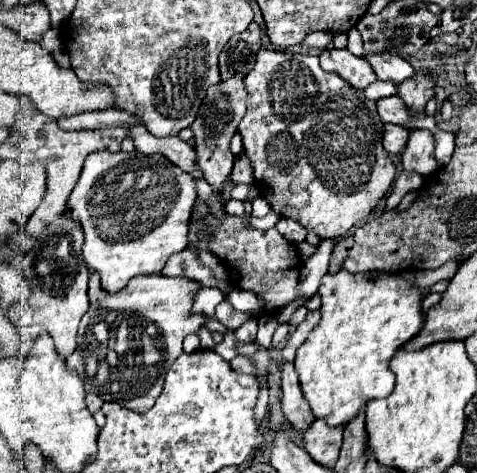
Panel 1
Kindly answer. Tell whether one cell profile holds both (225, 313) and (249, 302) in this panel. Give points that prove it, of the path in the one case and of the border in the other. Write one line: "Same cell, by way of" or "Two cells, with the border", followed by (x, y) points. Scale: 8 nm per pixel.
Two cells, with the border (225, 299), (236, 310), (248, 311), (257, 315)

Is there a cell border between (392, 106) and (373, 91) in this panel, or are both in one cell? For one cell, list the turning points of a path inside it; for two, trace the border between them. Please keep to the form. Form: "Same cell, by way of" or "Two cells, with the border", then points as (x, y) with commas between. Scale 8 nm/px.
Two cells, with the border (376, 101), (380, 98), (397, 95)

